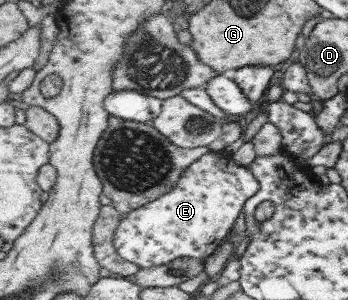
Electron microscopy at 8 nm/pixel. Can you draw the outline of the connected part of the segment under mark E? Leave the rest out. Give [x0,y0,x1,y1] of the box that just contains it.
[115,149,260,268]

